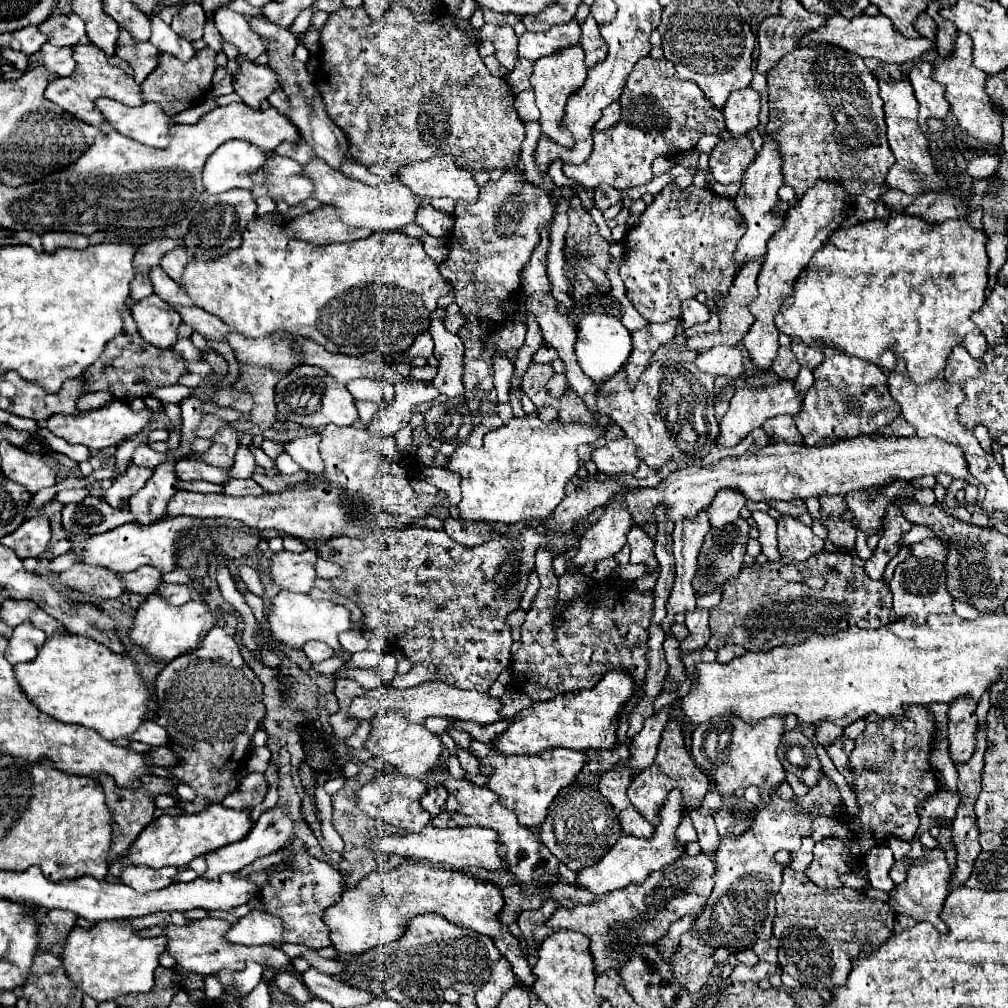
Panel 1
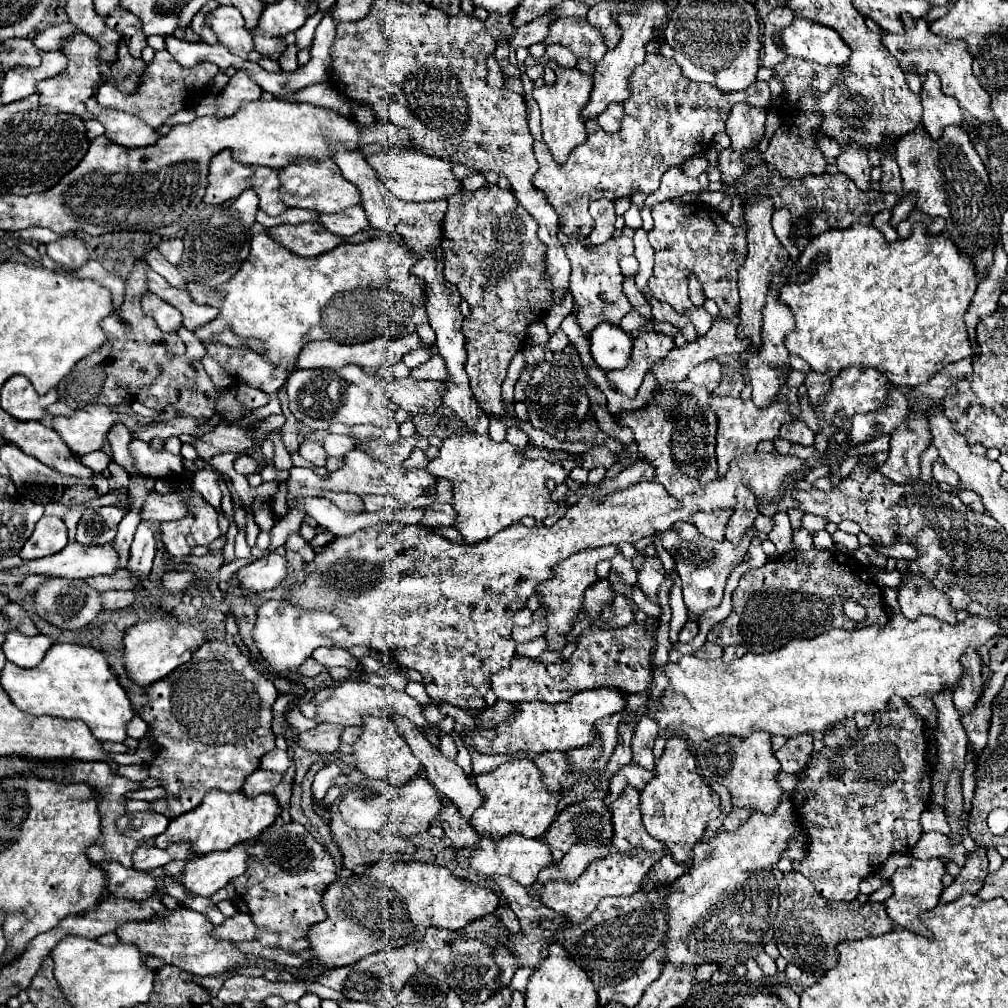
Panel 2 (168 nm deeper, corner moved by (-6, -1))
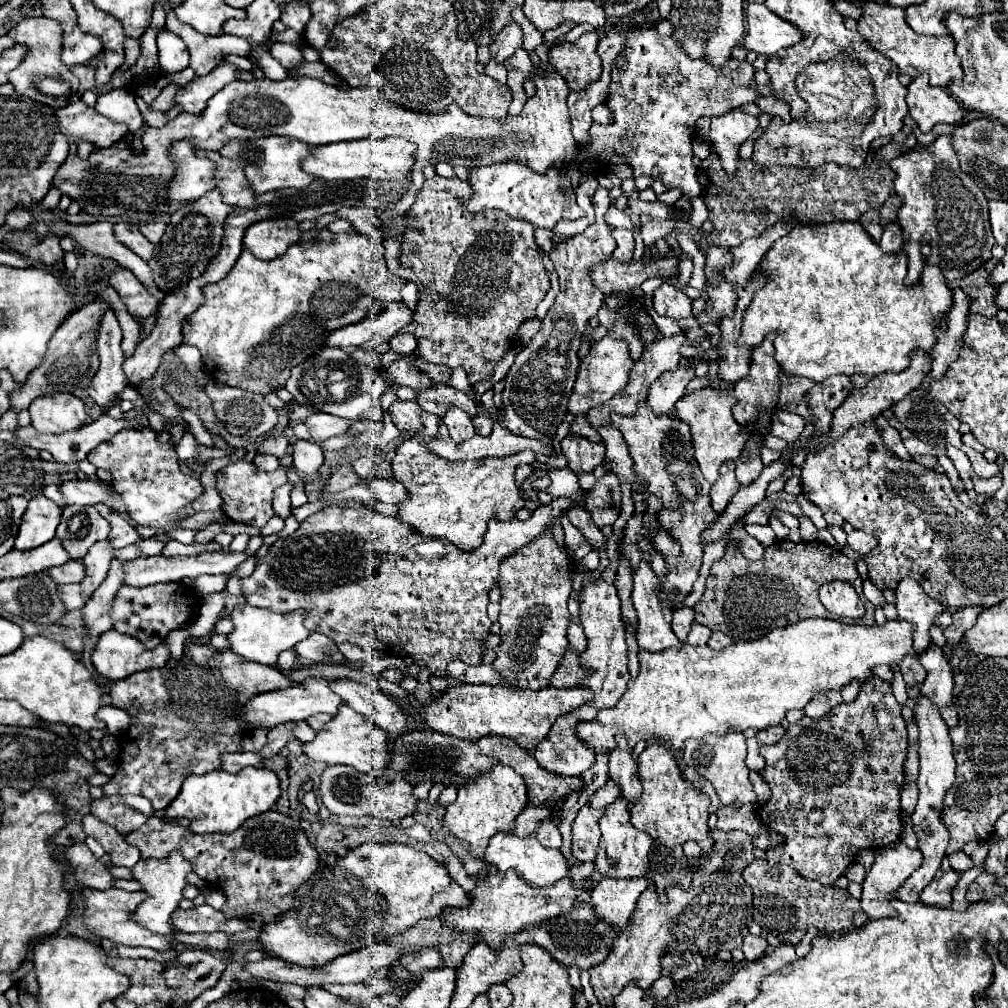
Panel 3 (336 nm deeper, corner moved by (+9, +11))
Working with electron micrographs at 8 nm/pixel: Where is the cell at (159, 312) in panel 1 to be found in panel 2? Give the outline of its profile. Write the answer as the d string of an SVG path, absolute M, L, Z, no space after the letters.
M146 293L142 297L142 309L148 317L152 317L156 321L156 325L164 333L178 333L178 329L182 327L180 311L176 307L168 305L166 301L162 301L160 297L156 297L154 293Z

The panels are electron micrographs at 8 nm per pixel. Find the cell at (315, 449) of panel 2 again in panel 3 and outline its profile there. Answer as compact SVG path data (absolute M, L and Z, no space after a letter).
M297 441L295 443L295 453L293 453L293 465L299 473L305 475L313 475L319 471L319 467L323 465L325 457L323 457L323 449L313 443L313 441Z

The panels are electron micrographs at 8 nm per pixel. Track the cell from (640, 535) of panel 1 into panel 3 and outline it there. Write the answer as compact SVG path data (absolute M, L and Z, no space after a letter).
M641 563L637 573L633 573L633 605L639 615L637 623L637 643L647 651L663 651L669 647L681 647L683 643L675 637L671 629L673 611L659 605L655 597L657 577L647 563Z

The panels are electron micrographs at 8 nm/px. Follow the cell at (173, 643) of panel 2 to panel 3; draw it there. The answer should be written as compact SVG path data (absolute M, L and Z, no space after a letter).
M111 629L99 637L91 661L101 677L109 681L121 681L137 671L161 669L167 657L169 649L165 641L157 649L147 651L135 637Z

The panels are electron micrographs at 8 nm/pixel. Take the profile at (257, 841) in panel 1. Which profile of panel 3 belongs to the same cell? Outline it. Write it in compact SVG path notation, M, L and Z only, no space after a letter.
M171 853L167 859L141 859L131 869L131 873L133 873L133 879L139 881L141 887L143 887L143 891L149 895L137 907L137 913L133 913L135 921L139 925L147 925L147 929L153 931L153 933L161 933L161 935L173 933L173 927L169 923L169 917L179 907L181 891L187 885L185 877L187 877L187 873L191 873L191 863L187 859L183 859L181 853Z

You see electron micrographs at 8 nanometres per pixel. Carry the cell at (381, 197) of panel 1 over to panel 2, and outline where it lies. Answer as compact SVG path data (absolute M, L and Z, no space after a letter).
M308 159L302 163L288 165L280 171L280 181L282 181L280 191L282 191L284 203L290 207L302 207L302 209L312 209L320 213L340 213L352 205L362 203L358 189L340 175L340 169L332 159L324 159L324 161Z

